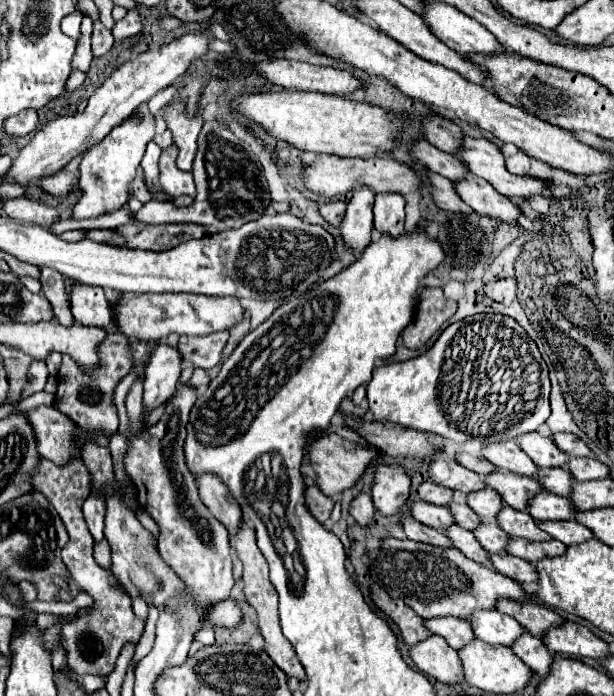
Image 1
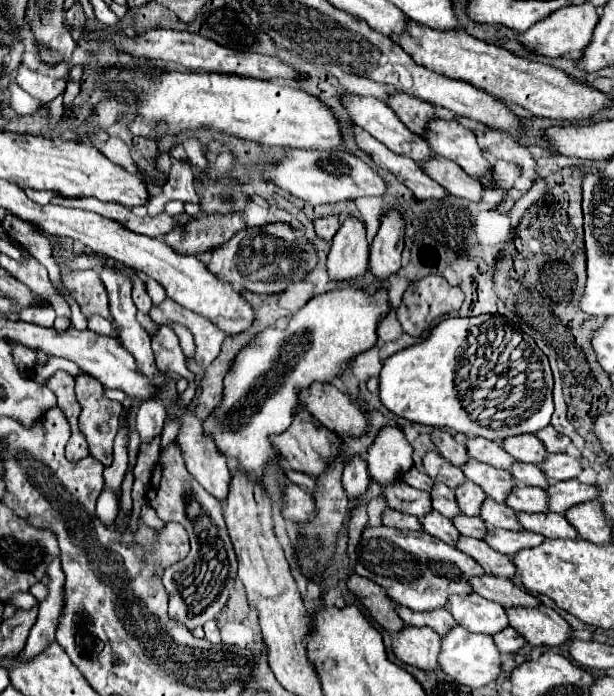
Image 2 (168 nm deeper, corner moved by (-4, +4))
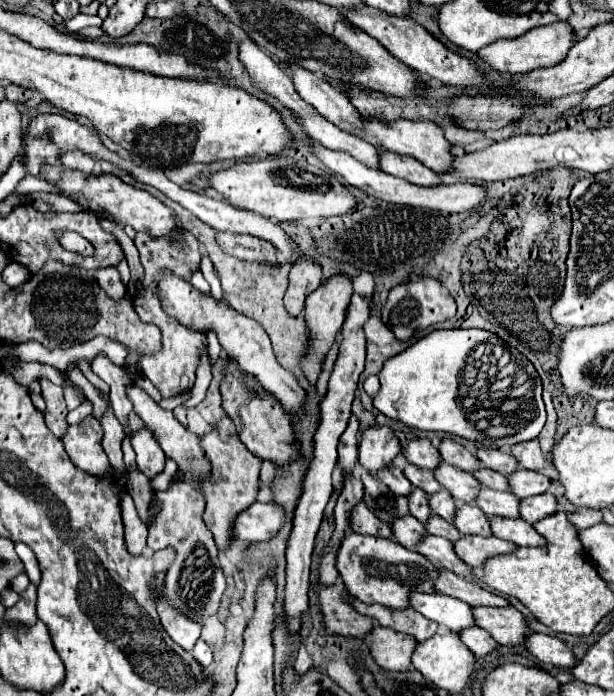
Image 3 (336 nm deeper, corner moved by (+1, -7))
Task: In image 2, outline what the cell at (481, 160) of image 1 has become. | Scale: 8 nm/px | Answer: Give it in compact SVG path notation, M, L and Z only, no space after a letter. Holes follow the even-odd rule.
M432 118L426 124L422 138L428 142L434 154L440 154L456 162L472 178L482 178L490 174L492 164L486 160L484 150L478 146L472 130L464 128L458 120Z

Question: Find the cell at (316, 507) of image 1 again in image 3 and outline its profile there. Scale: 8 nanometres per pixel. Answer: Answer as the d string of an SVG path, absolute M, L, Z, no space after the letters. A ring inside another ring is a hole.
M253 503L245 509L233 527L235 539L243 541L269 541L285 525L285 511L277 503Z

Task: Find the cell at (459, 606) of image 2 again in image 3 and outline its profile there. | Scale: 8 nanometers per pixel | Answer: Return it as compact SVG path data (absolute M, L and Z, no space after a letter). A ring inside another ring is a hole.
M415 591L411 593L411 607L453 633L459 633L467 627L475 627L473 607L441 593L429 595L429 593Z

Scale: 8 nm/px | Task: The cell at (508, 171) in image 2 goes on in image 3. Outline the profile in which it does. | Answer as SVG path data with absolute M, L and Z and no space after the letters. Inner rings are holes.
M315 145L315 155L337 175L341 175L345 179L347 185L355 185L359 189L363 189L365 193L379 197L383 201L389 203L399 203L399 205L411 205L411 207L423 207L423 209L435 209L435 211L447 211L447 213L463 213L463 211L471 211L477 209L485 199L487 199L487 189L483 185L475 185L475 183L467 183L467 181L459 181L459 183L451 183L451 185L439 185L439 187L419 187L413 185L405 179L397 179L393 175L387 175L383 171L375 171L371 167L365 167L363 163L355 161L351 155L341 153L341 151L331 151L323 145Z

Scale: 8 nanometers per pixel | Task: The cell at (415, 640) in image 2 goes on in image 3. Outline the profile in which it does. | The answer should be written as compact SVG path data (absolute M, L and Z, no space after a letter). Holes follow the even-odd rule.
M375 627L369 635L369 647L377 665L387 671L409 671L411 655L417 647L417 639L413 635L403 635L391 631L387 627Z

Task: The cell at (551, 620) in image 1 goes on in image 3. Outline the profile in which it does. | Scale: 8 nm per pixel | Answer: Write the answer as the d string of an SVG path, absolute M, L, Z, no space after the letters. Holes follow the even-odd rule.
M443 571L441 577L435 581L435 589L441 591L443 595L455 597L459 601L469 603L471 607L481 607L481 605L489 605L489 607L507 607L509 601L489 589L483 589L479 583L467 581L465 577L459 577L451 571Z

